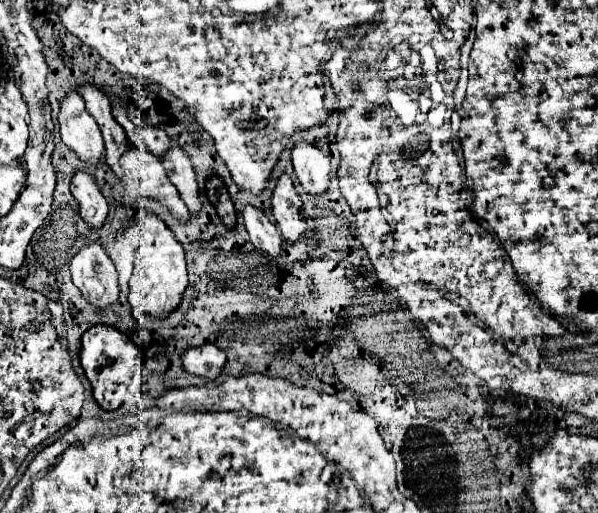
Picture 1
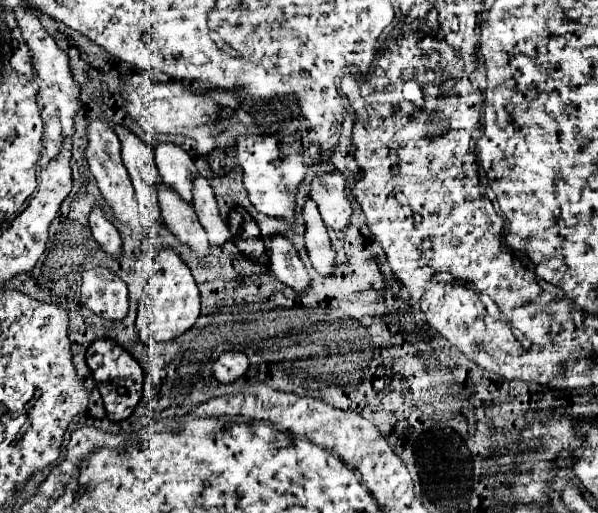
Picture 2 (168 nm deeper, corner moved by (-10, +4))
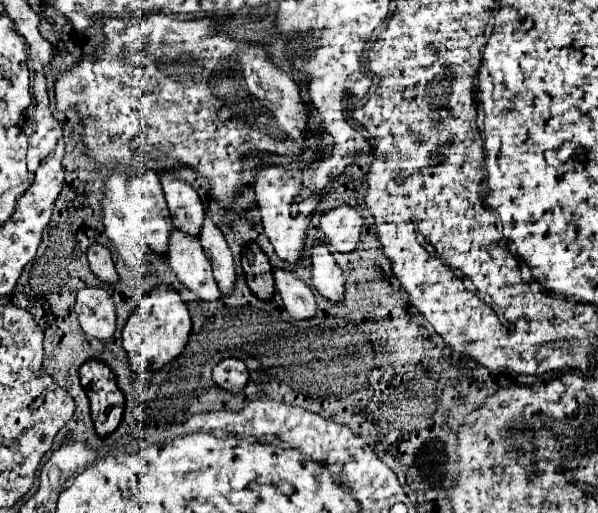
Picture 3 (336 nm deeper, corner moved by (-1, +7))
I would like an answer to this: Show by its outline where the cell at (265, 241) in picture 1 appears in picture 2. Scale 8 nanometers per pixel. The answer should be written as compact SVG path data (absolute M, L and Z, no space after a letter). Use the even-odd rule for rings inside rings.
M277 235L271 239L269 245L269 259L271 259L271 271L275 277L291 287L297 293L303 293L311 285L311 277L299 259L299 253L291 245L291 241L283 235Z

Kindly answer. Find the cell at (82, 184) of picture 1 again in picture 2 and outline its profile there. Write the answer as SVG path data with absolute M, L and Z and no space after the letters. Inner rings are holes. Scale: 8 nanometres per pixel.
M95 207L93 213L89 215L89 227L91 227L91 235L93 239L99 243L99 247L113 259L117 259L121 255L121 237L117 233L117 229L113 227L113 223L105 217L105 213L101 211L101 207Z

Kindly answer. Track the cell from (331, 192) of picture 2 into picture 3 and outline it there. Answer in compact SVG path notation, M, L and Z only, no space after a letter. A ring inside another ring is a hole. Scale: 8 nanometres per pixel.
M338 204L320 214L320 228L338 252L350 252L356 248L362 226L364 218L348 204Z

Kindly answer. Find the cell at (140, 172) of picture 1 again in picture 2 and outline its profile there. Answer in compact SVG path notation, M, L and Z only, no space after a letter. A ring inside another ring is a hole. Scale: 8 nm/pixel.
M159 183L159 203L163 223L169 227L169 231L191 249L193 257L205 259L209 255L207 233L203 231L193 207L187 207L187 203L183 203L169 187L163 187L163 183Z

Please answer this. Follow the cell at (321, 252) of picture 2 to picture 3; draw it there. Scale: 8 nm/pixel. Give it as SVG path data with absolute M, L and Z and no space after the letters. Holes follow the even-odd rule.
M316 242L310 248L310 254L312 254L310 256L310 260L312 260L312 286L328 300L340 302L342 292L344 292L344 278L342 278L340 266L336 264L328 246L324 242Z

